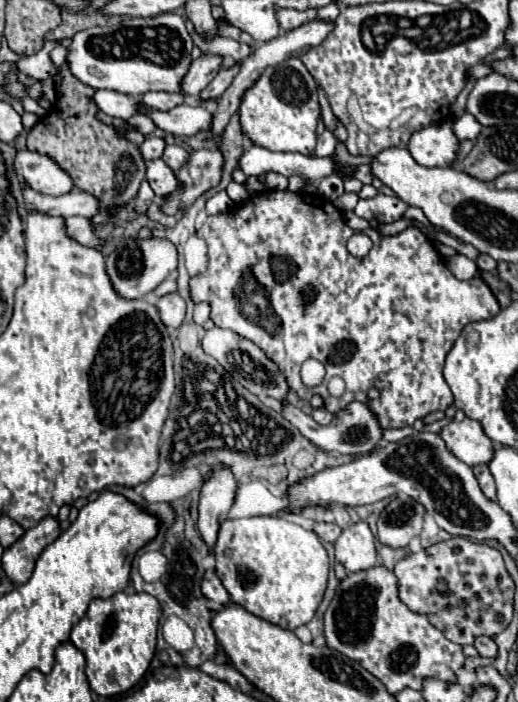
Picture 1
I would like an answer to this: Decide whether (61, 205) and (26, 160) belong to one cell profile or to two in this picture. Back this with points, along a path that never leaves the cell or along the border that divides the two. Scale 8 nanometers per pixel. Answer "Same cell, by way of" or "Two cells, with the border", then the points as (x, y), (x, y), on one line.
Two cells, with the border (31, 187), (33, 187), (37, 192), (49, 196), (62, 196), (63, 194), (68, 194), (69, 192), (72, 192), (74, 189), (76, 189)

